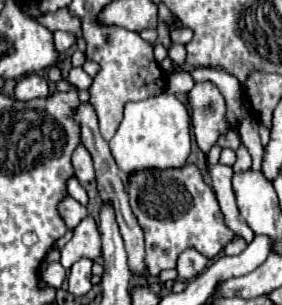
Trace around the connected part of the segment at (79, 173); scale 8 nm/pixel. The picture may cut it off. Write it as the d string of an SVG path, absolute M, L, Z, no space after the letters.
M79 144L73 152L73 168L75 168L75 176L81 184L95 180L93 160L91 160L91 154L87 152L87 148L83 144Z

